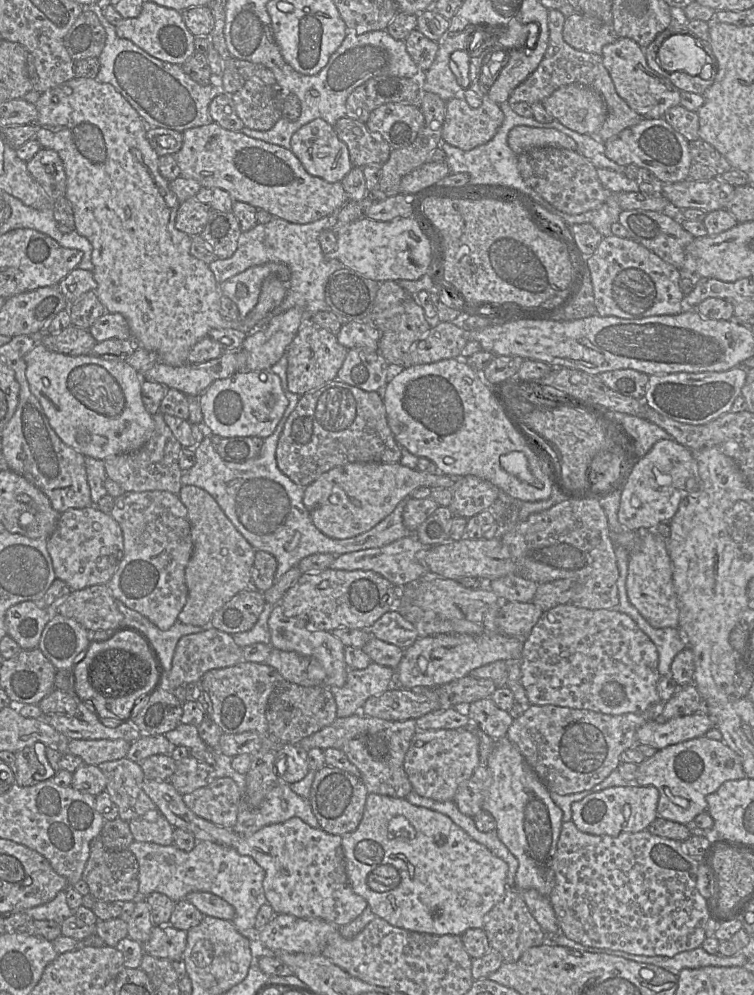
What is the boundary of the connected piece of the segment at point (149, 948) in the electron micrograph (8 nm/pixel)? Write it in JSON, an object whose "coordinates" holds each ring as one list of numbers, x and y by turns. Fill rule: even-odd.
{"coordinates":[[170,924,154,925,148,941,142,944,145,953,152,956,179,961,187,943,187,931,179,930]]}

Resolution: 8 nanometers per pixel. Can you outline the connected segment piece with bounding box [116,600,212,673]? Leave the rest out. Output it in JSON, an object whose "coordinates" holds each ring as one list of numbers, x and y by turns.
{"coordinates":[[116,600,116,605,123,615,124,623,136,628,142,633,166,673,171,669,174,651,180,638,188,634,202,632,212,627,210,623,204,626,194,626,183,624,177,620,170,629,162,631,147,617,128,608,121,601]]}

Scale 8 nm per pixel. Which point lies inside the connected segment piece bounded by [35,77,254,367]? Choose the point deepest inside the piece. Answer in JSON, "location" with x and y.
{"location":[142,264]}

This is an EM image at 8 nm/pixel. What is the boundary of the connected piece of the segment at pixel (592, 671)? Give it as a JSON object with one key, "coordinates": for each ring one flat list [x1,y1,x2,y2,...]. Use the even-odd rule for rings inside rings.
{"coordinates":[[567,603,544,611,524,641,520,658,520,670,522,685,532,705,555,705,575,709,587,709,609,715,621,715,625,713,644,713,662,704,656,689,660,674,658,672,658,651,655,644,629,615,613,609,590,610]]}

